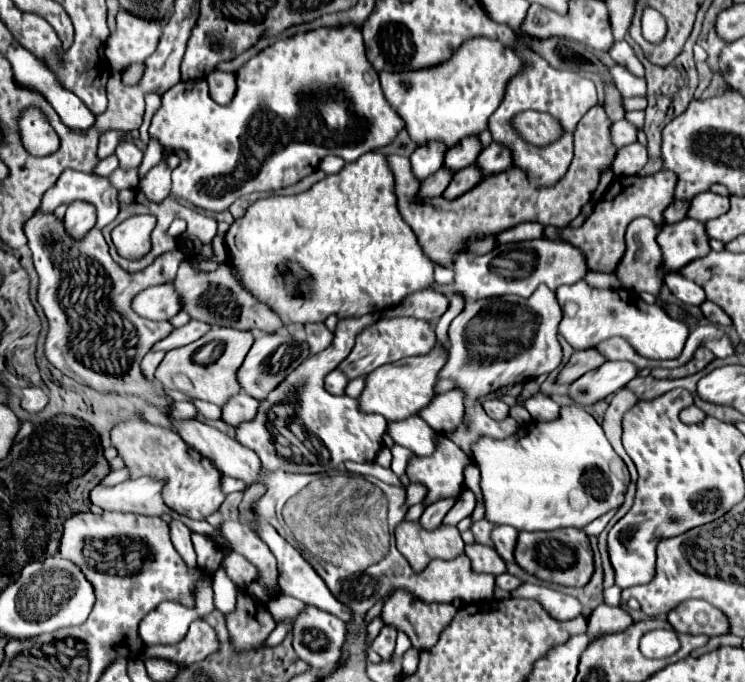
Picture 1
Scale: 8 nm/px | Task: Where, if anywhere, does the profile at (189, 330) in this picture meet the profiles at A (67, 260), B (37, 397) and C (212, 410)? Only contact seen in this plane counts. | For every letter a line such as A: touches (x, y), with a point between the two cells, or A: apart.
A: touches (162, 339)
B: apart
C: apart

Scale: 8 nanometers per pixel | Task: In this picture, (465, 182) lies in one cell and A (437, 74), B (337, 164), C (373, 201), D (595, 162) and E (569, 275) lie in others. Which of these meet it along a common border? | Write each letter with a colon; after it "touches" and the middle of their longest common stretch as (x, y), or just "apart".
A: apart
B: apart
C: apart
D: touches (462, 193)
E: apart

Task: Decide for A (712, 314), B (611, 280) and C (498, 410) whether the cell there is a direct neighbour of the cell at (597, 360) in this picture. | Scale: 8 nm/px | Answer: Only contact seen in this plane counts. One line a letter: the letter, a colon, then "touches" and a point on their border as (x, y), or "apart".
A: apart
B: apart
C: apart

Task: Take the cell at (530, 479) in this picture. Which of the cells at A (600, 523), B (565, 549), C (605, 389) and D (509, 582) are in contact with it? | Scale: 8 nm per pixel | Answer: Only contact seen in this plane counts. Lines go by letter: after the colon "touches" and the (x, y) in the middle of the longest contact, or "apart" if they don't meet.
A: touches (598, 517)
B: touches (552, 529)
C: touches (579, 405)
D: apart

